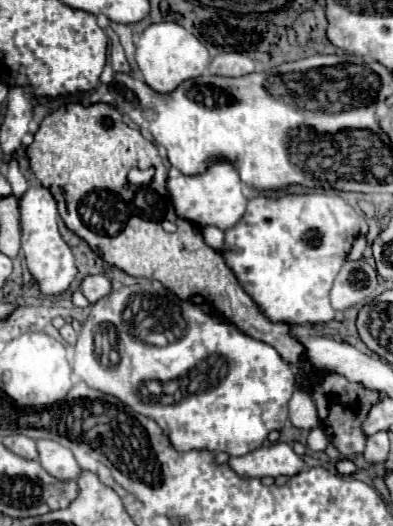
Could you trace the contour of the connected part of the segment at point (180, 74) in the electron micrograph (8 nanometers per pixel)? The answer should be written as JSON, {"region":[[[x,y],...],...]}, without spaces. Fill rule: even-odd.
{"region":[[[161,22],[161,24],[151,24],[143,30],[143,34],[137,42],[135,60],[139,64],[145,84],[149,84],[159,94],[169,94],[181,82],[203,76],[205,70],[209,68],[211,56],[209,56],[207,48],[193,34],[189,34],[183,26],[179,26],[175,22]]]}

